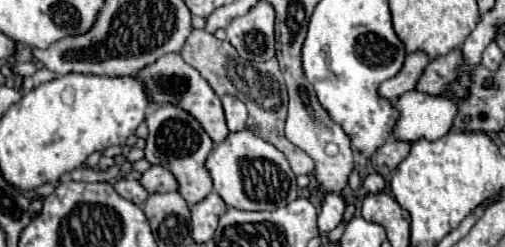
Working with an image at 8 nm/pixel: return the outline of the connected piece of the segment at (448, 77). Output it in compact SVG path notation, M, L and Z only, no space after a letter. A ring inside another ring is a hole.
M461 49L451 51L445 57L437 57L433 59L421 81L417 83L417 91L427 93L427 95L449 95L451 97L451 83L459 77L459 67L463 61L463 53Z

